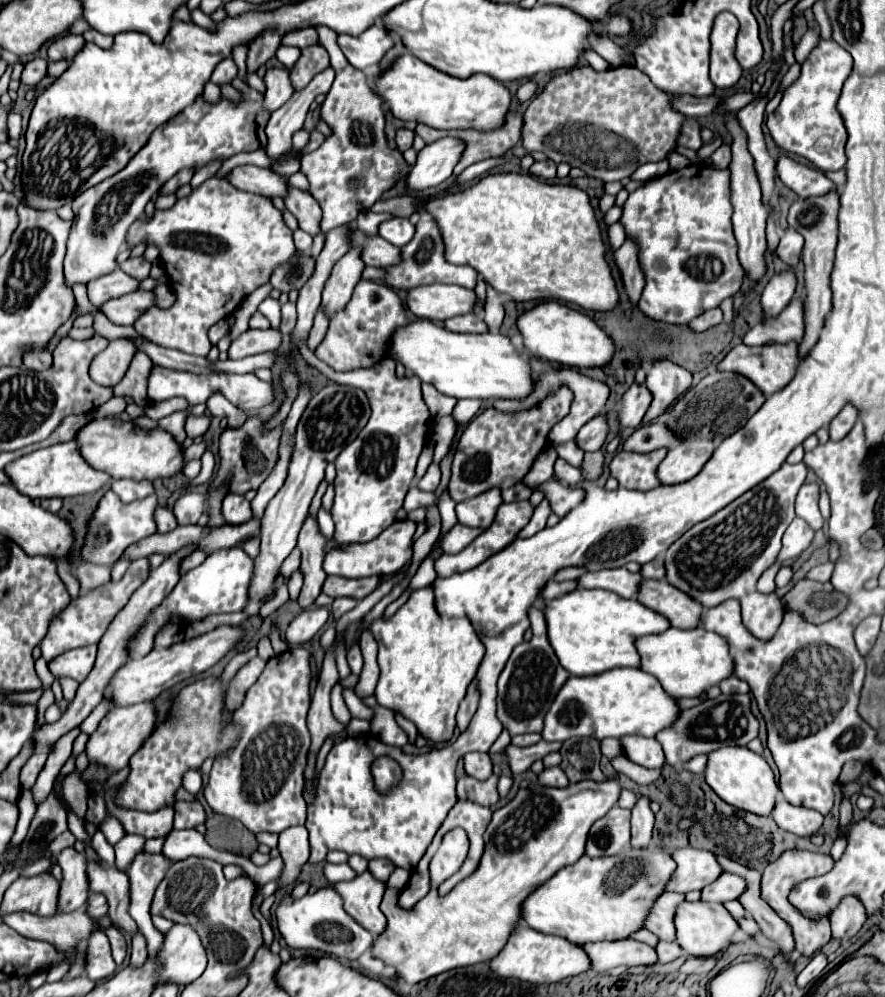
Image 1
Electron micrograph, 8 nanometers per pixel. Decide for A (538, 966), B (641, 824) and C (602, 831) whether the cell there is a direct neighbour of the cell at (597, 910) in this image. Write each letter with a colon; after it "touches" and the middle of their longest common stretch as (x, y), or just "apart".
A: touches (549, 934)
B: touches (638, 847)
C: touches (607, 855)

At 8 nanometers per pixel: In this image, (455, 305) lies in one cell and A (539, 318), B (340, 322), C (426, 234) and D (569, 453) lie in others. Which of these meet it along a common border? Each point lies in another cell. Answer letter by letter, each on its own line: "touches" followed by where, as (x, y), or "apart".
A: apart
B: touches (404, 304)
C: touches (440, 283)
D: apart

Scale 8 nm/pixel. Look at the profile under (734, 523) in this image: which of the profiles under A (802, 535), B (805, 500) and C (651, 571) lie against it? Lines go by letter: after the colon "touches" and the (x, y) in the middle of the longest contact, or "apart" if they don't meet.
A: touches (781, 539)
B: touches (795, 499)
C: touches (664, 566)

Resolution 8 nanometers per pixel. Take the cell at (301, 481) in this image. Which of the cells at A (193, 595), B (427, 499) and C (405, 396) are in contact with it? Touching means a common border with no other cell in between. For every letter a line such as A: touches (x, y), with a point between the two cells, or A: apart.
A: touches (249, 585)
B: apart
C: touches (368, 418)

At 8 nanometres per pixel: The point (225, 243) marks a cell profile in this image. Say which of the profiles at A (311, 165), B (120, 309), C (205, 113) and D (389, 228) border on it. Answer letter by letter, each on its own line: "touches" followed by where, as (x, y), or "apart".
A: apart
B: touches (141, 314)
C: touches (128, 230)
D: apart

